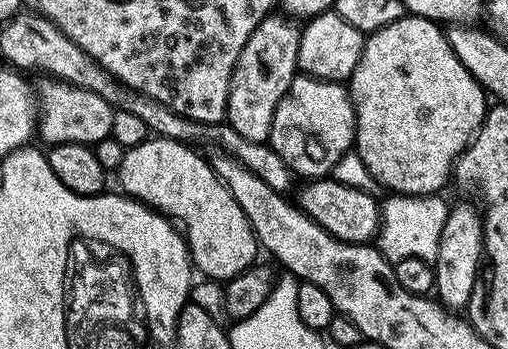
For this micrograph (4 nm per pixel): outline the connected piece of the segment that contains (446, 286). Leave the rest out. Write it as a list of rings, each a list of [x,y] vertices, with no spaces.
[[[458,205],[449,210],[447,221],[440,232],[438,258],[433,261],[434,288],[437,300],[447,310],[465,310],[472,295],[474,282],[480,276],[480,262],[483,260],[482,252],[482,218],[479,210],[470,205]]]

